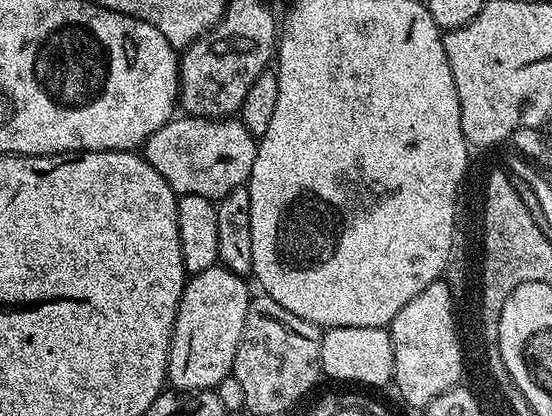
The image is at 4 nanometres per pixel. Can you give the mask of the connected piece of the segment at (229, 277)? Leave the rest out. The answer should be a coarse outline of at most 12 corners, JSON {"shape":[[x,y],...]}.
{"shape":[[189,275],[167,383],[216,390],[232,375],[249,281]]}

